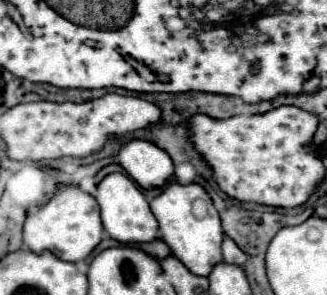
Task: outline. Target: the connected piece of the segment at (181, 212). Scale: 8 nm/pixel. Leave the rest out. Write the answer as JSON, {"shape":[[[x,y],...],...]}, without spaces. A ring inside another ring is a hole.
{"shape":[[[170,183],[158,197],[154,197],[150,201],[150,209],[160,223],[160,239],[172,249],[172,255],[176,259],[180,259],[190,273],[200,275],[200,277],[208,277],[212,267],[222,261],[220,245],[224,241],[224,231],[222,231],[222,225],[220,225],[220,217],[218,217],[210,197],[208,197],[208,193],[196,183],[192,183],[192,185]],[[196,199],[206,201],[206,215],[202,219],[198,219],[192,213],[192,203]]]}

